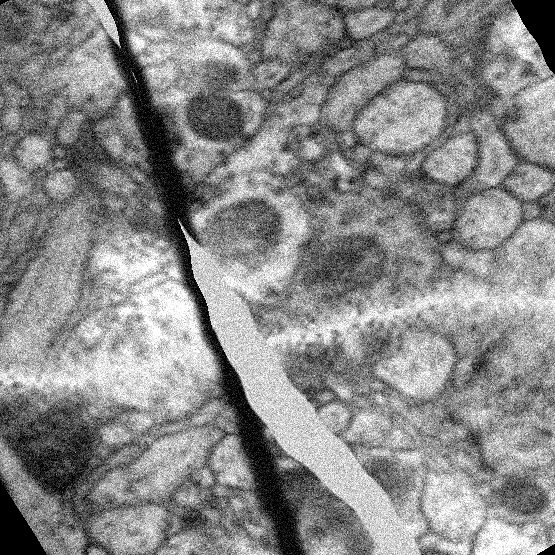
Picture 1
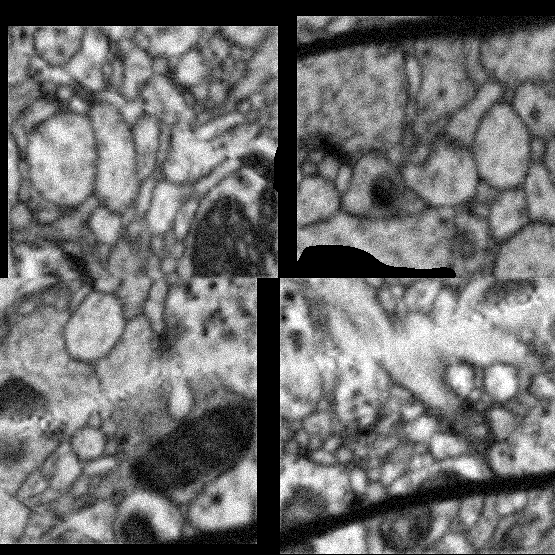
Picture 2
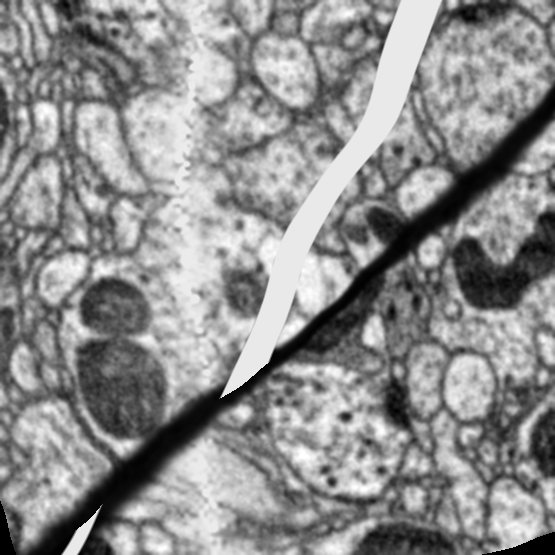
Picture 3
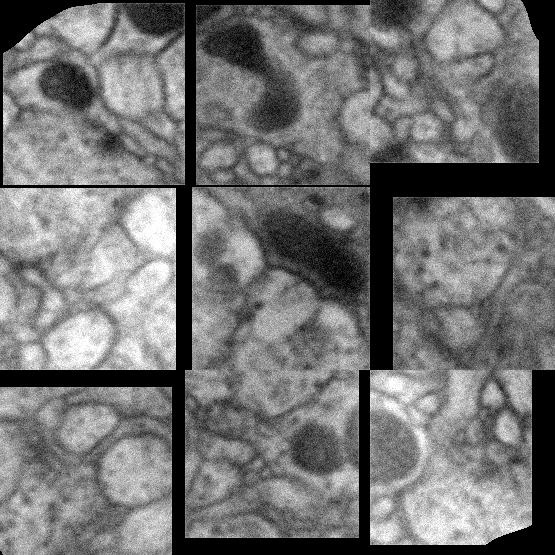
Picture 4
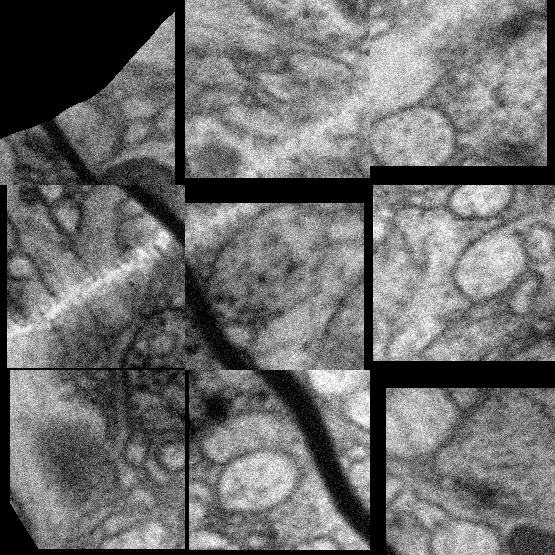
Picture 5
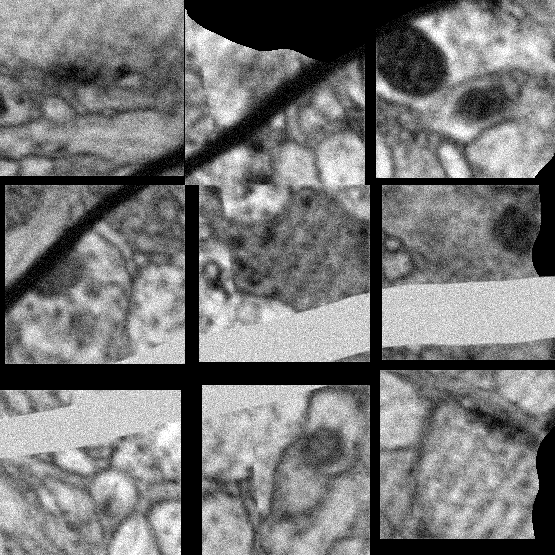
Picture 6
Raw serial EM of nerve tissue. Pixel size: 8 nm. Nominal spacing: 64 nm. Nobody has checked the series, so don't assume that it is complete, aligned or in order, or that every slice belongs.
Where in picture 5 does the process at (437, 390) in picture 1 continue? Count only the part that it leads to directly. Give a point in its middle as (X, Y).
(417, 419)

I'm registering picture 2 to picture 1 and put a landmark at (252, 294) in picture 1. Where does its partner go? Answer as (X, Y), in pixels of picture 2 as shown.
(223, 481)

